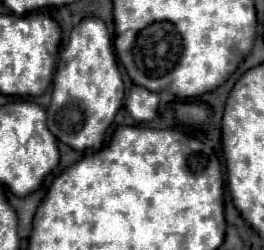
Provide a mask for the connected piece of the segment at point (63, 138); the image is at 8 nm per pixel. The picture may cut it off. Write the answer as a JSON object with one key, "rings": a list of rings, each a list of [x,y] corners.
{"rings":[[[83,19],[73,31],[69,45],[59,57],[53,99],[47,107],[49,131],[65,145],[85,151],[101,149],[105,133],[123,105],[125,87],[117,67],[111,35],[101,19]]]}

